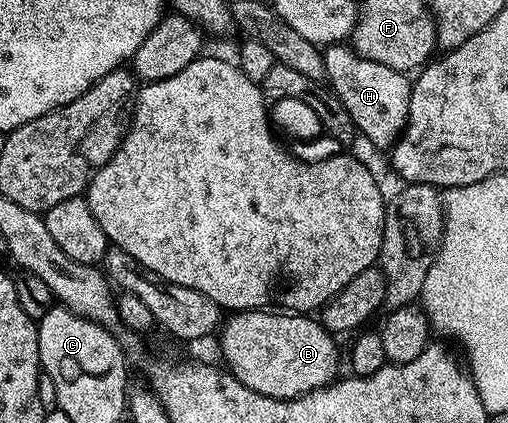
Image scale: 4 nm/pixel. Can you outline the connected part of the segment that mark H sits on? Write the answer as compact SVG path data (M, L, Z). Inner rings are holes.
M332 45L324 51L327 86L346 113L350 113L352 123L363 138L365 135L376 147L396 147L408 125L408 102L412 96L409 76L390 69L390 65L378 65L378 61L363 59L347 46L342 46Z

